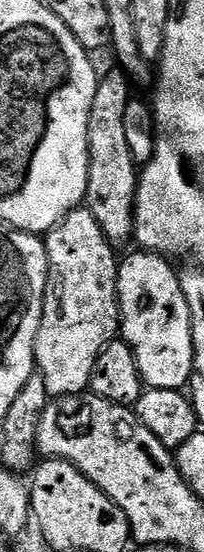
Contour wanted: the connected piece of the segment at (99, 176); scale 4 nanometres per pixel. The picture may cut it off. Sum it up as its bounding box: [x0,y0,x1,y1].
[83,71,139,250]

